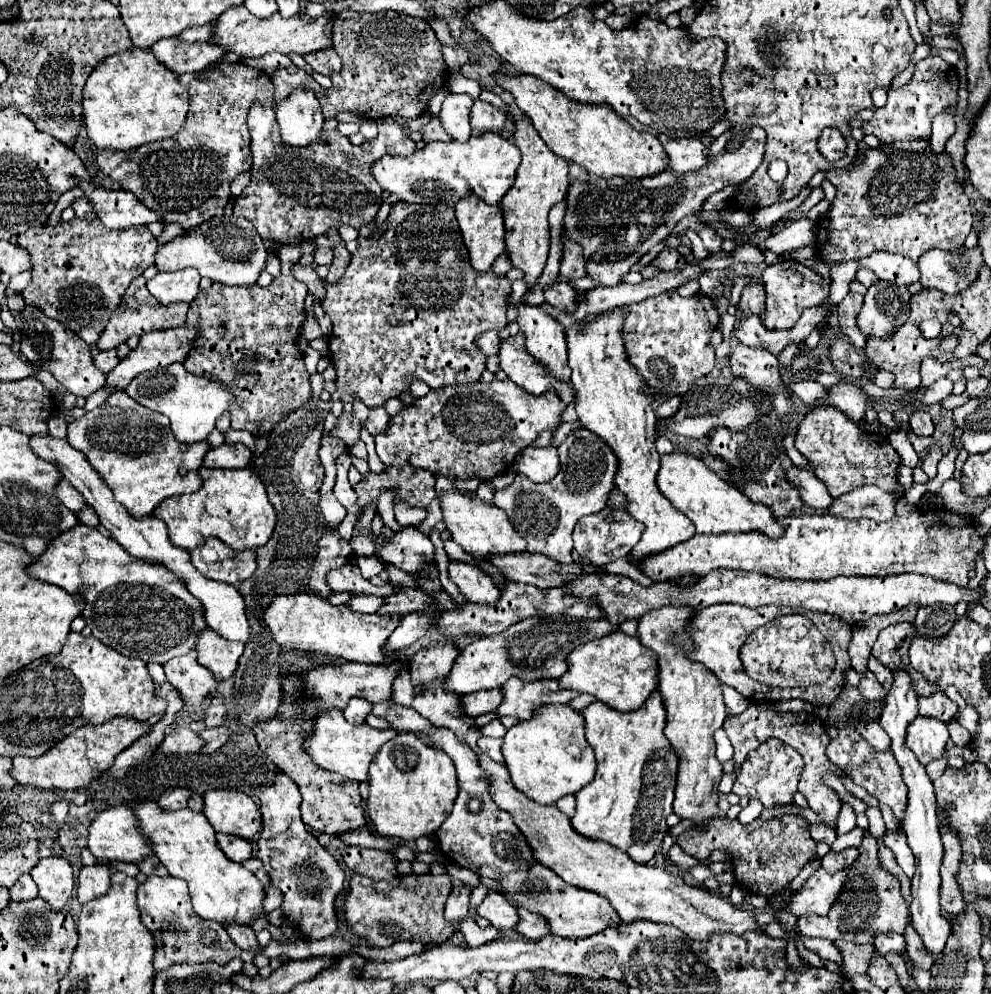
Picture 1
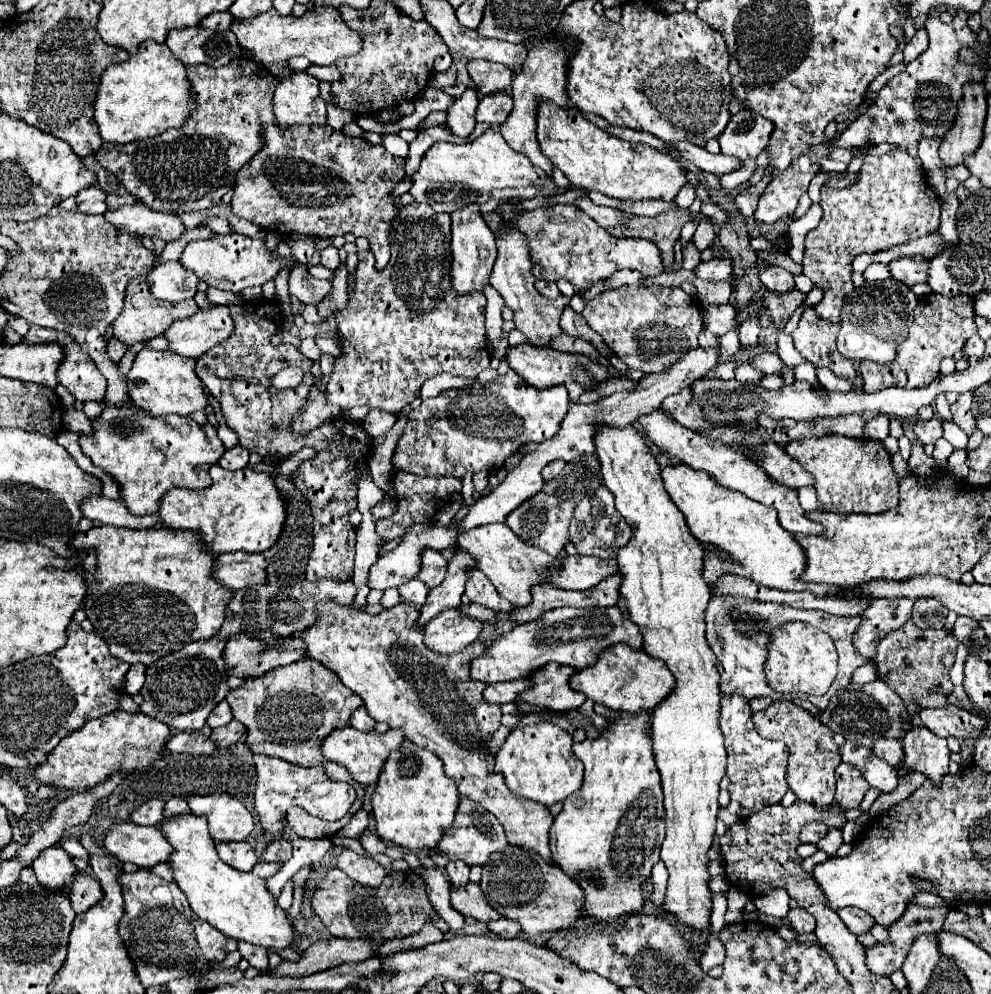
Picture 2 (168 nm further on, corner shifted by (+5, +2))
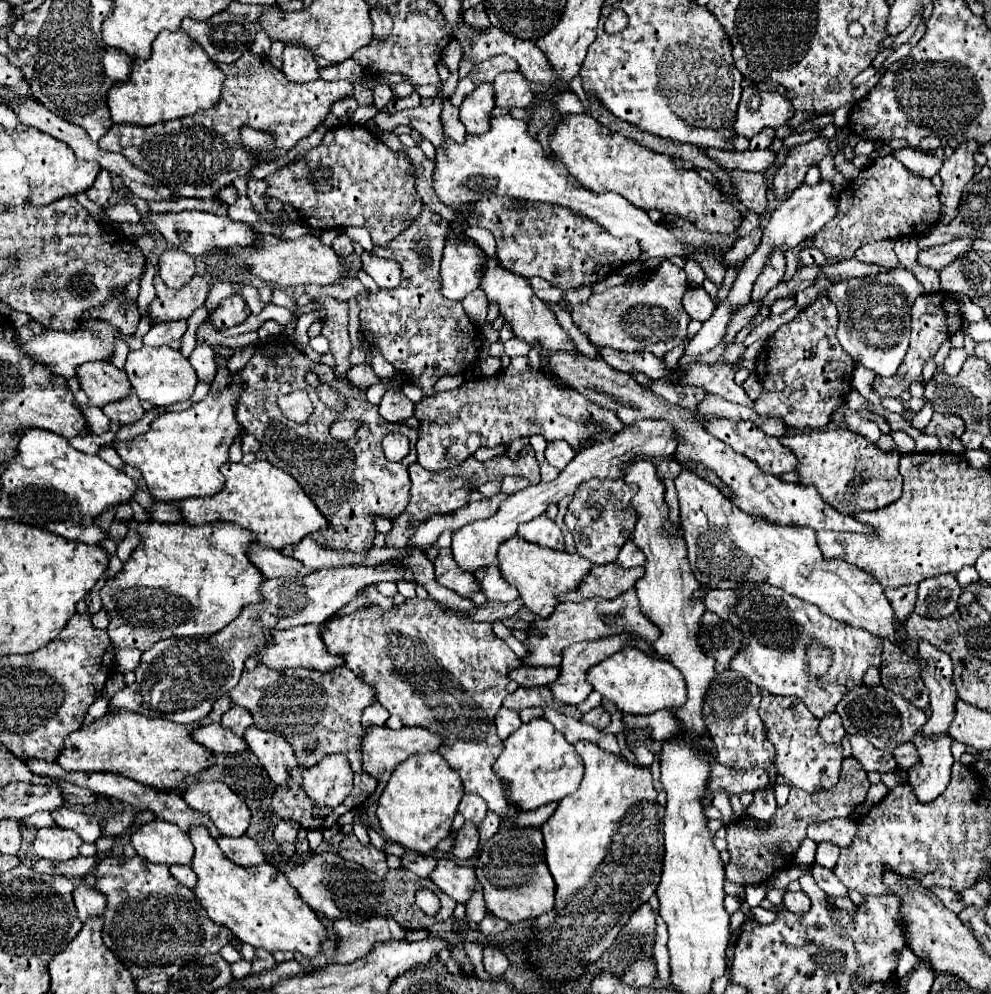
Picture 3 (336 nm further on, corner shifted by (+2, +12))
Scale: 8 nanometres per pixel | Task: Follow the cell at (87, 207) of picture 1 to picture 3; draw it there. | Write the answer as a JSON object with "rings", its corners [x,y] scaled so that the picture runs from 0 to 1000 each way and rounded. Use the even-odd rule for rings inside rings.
{"rings":[[[102,171],[100,177],[96,179],[96,185],[86,193],[90,197],[90,201],[94,201],[100,207],[106,207],[110,197],[114,195],[114,187],[112,187],[112,175],[108,171]]]}

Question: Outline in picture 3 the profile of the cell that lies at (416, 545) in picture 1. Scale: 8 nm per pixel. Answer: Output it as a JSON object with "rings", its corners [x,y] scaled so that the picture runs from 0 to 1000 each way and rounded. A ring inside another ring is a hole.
{"rings":[[[445,551],[443,553],[443,559],[439,563],[439,584],[445,590],[449,590],[449,592],[453,592],[459,598],[469,600],[469,602],[475,602],[479,596],[485,596],[477,575],[467,575],[459,567],[453,551]]]}

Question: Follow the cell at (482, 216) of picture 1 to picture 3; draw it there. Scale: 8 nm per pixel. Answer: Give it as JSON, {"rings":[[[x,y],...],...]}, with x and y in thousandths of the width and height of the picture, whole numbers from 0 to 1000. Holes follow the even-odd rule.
{"rings":[[[451,243],[445,262],[445,296],[453,302],[467,302],[483,290],[483,266],[487,266],[483,249],[467,243]]]}

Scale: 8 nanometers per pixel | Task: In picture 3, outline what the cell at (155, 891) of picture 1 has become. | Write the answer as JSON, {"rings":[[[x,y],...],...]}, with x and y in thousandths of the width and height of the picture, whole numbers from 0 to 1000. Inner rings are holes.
{"rings":[[[112,861],[100,867],[96,877],[96,895],[106,899],[108,913],[104,920],[104,948],[106,952],[120,962],[120,966],[128,972],[134,984],[146,980],[166,980],[175,982],[185,970],[199,966],[207,960],[219,960],[227,950],[233,948],[233,938],[229,934],[211,926],[203,909],[197,901],[191,899],[191,893],[185,893],[171,877],[166,869],[152,869],[142,861],[126,863],[126,861]]]}

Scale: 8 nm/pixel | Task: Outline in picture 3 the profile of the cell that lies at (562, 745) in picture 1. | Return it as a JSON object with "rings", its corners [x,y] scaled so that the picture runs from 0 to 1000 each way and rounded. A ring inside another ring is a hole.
{"rings":[[[544,722],[528,728],[510,744],[510,753],[497,769],[497,777],[512,793],[512,807],[522,815],[532,817],[578,799],[588,781],[588,767],[578,748],[574,748],[556,726]]]}

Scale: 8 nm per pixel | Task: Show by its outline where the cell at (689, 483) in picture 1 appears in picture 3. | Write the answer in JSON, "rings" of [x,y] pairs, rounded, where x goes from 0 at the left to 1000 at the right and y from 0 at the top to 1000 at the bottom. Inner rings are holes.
{"rings":[[[687,475],[681,481],[681,489],[695,555],[693,563],[697,575],[707,588],[715,592],[742,592],[752,586],[774,586],[808,602],[810,606],[822,608],[830,618],[847,624],[849,628],[871,632],[883,642],[897,644],[903,650],[915,644],[915,636],[899,616],[899,608],[895,608],[887,586],[853,563],[830,563],[822,533],[786,531],[770,525],[770,521],[756,519],[721,489],[705,483],[705,479],[697,479],[697,475]]]}

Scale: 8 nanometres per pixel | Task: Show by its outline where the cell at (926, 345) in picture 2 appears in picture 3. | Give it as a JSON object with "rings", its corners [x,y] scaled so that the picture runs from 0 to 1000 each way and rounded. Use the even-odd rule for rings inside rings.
{"rings":[[[943,294],[943,296],[931,296],[927,298],[927,302],[923,302],[921,310],[919,310],[919,344],[917,344],[917,352],[913,356],[913,362],[907,370],[907,374],[899,380],[889,380],[885,378],[881,384],[881,392],[887,398],[899,398],[899,400],[907,400],[909,394],[917,392],[919,384],[931,384],[929,380],[929,370],[931,366],[946,356],[948,348],[952,346],[952,342],[960,340],[964,334],[970,332],[970,314],[966,304],[956,298],[954,294]]]}

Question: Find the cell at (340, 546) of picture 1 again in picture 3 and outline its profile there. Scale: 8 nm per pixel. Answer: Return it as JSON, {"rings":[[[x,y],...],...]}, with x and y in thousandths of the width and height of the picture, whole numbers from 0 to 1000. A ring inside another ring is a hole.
{"rings":[[[257,356],[253,364],[233,380],[233,386],[237,386],[237,382],[249,382],[249,394],[245,394],[241,402],[241,423],[245,423],[245,431],[249,431],[249,435],[263,445],[263,453],[269,457],[269,463],[275,469],[294,477],[308,491],[308,497],[318,505],[322,515],[332,523],[332,531],[314,537],[314,541],[338,553],[354,553],[366,557],[374,551],[376,541],[380,539],[376,519],[399,521],[413,507],[415,483],[411,471],[413,467],[421,465],[419,447],[415,447],[413,459],[409,459],[405,465],[393,465],[384,451],[384,435],[393,435],[393,427],[388,427],[388,423],[380,414],[380,408],[374,406],[364,392],[354,392],[352,384],[340,382],[338,374],[332,368],[318,366],[306,356],[298,362],[292,360],[292,366],[286,360],[292,358],[280,358],[282,364],[271,366],[265,356]],[[312,372],[322,378],[324,386],[330,384],[348,398],[348,414],[338,416],[326,408],[326,404],[320,400],[320,392],[308,384],[308,376]],[[296,392],[312,394],[318,408],[316,425],[312,423],[308,427],[300,427],[284,416],[284,410],[280,408],[280,398],[292,396]],[[340,423],[368,425],[358,435],[354,445],[342,445],[332,437],[334,427]]]}

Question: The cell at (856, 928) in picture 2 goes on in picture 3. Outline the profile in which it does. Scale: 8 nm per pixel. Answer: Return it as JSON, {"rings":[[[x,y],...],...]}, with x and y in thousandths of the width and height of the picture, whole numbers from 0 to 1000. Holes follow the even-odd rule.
{"rings":[[[818,869],[818,881],[835,901],[855,901],[855,893],[845,885],[845,881],[841,881],[839,875],[826,873],[826,869]]]}

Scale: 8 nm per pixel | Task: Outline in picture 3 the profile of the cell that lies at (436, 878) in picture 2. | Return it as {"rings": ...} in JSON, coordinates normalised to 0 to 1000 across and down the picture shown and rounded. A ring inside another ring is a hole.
{"rings":[[[409,857],[405,867],[407,867],[407,873],[415,875],[417,879],[421,879],[425,883],[431,883],[439,873],[437,861],[427,861],[427,859],[421,859],[421,857]]]}

